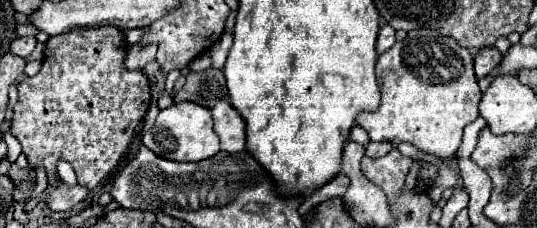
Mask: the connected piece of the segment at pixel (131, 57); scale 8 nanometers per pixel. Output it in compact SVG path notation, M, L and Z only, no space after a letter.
M133 44L127 50L127 60L125 66L129 70L143 70L157 54L157 44L149 44L149 46L141 46L141 44Z

